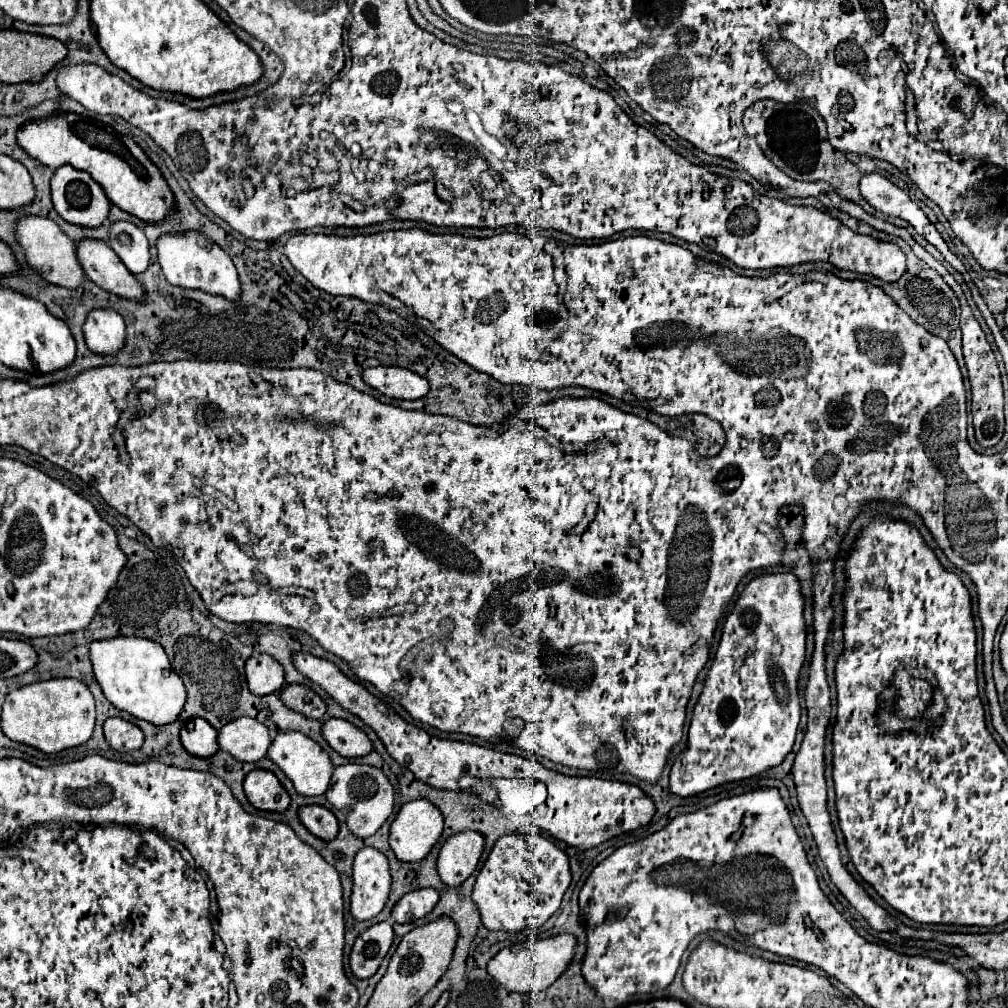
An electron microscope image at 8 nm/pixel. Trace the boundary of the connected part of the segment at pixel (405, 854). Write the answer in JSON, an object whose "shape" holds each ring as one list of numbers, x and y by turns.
{"shape":[[410,800,398,810,390,824,388,844,398,860,418,862,440,840,442,824,442,814,432,802]]}

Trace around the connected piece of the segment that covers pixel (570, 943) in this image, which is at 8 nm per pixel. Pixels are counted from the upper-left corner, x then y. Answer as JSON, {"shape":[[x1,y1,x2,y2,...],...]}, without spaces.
{"shape":[[560,934,546,940,534,940,534,942,522,942,514,944,510,948,500,950,490,962,488,962,488,974,510,992,540,992,548,988,568,966,568,962,574,956,576,938,570,934]]}

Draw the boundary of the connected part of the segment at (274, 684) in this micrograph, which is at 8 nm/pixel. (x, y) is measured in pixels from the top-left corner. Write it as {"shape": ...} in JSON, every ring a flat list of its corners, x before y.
{"shape":[[268,654,250,656,244,668,246,668,246,682,252,694,272,694,280,690,284,684,282,666]]}

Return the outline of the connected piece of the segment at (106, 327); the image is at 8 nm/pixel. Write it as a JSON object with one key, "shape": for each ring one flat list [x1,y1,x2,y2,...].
{"shape":[[96,308,88,312,84,322,84,338,92,352,96,354,116,354,124,346,124,320,112,308]]}

